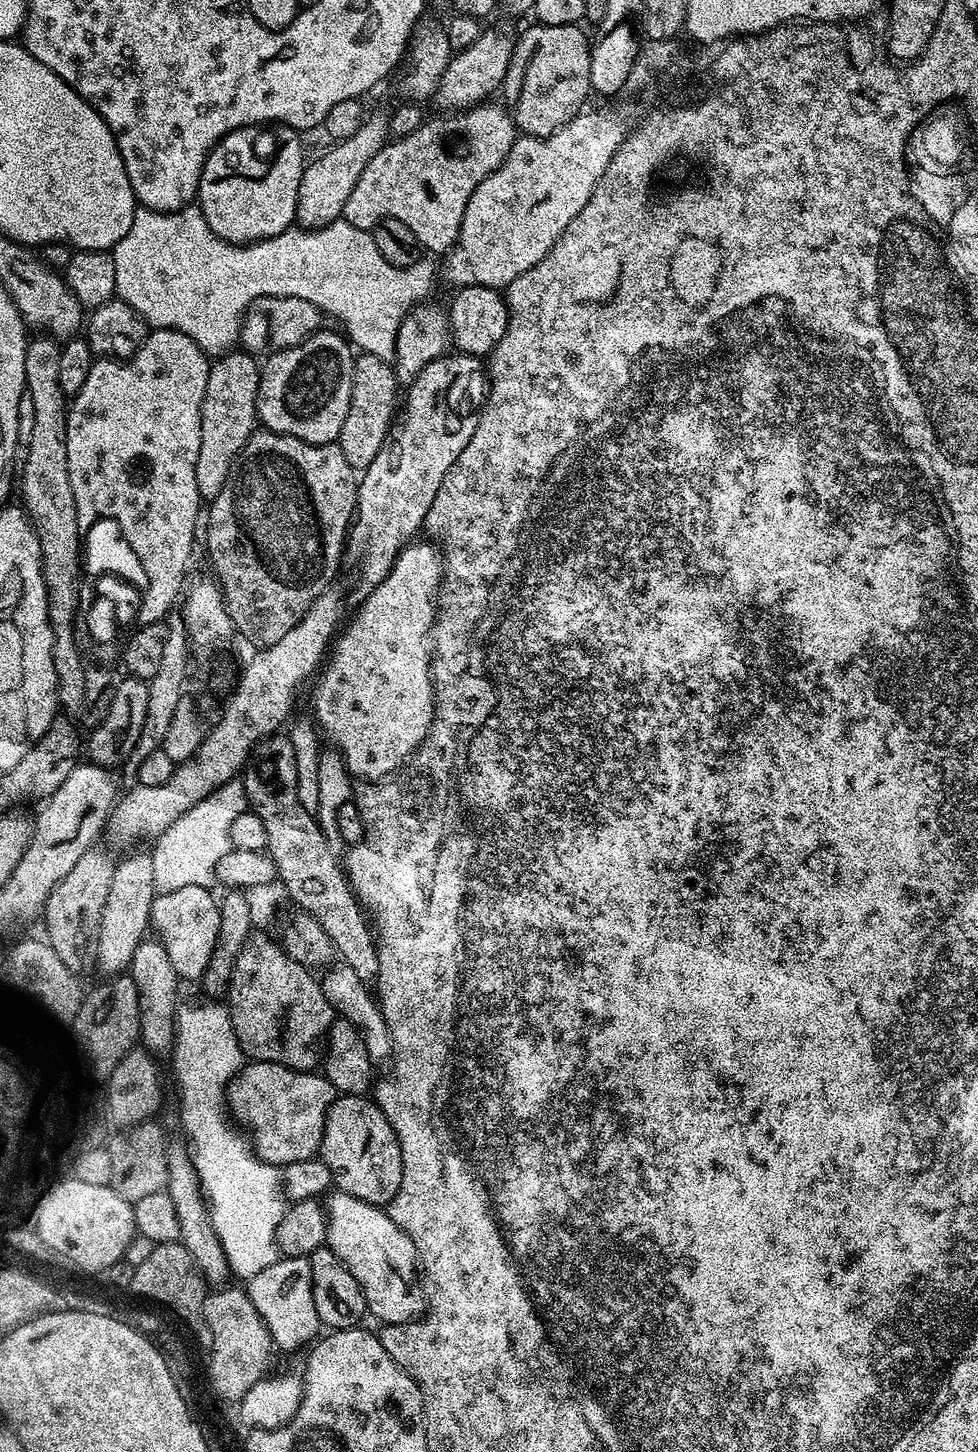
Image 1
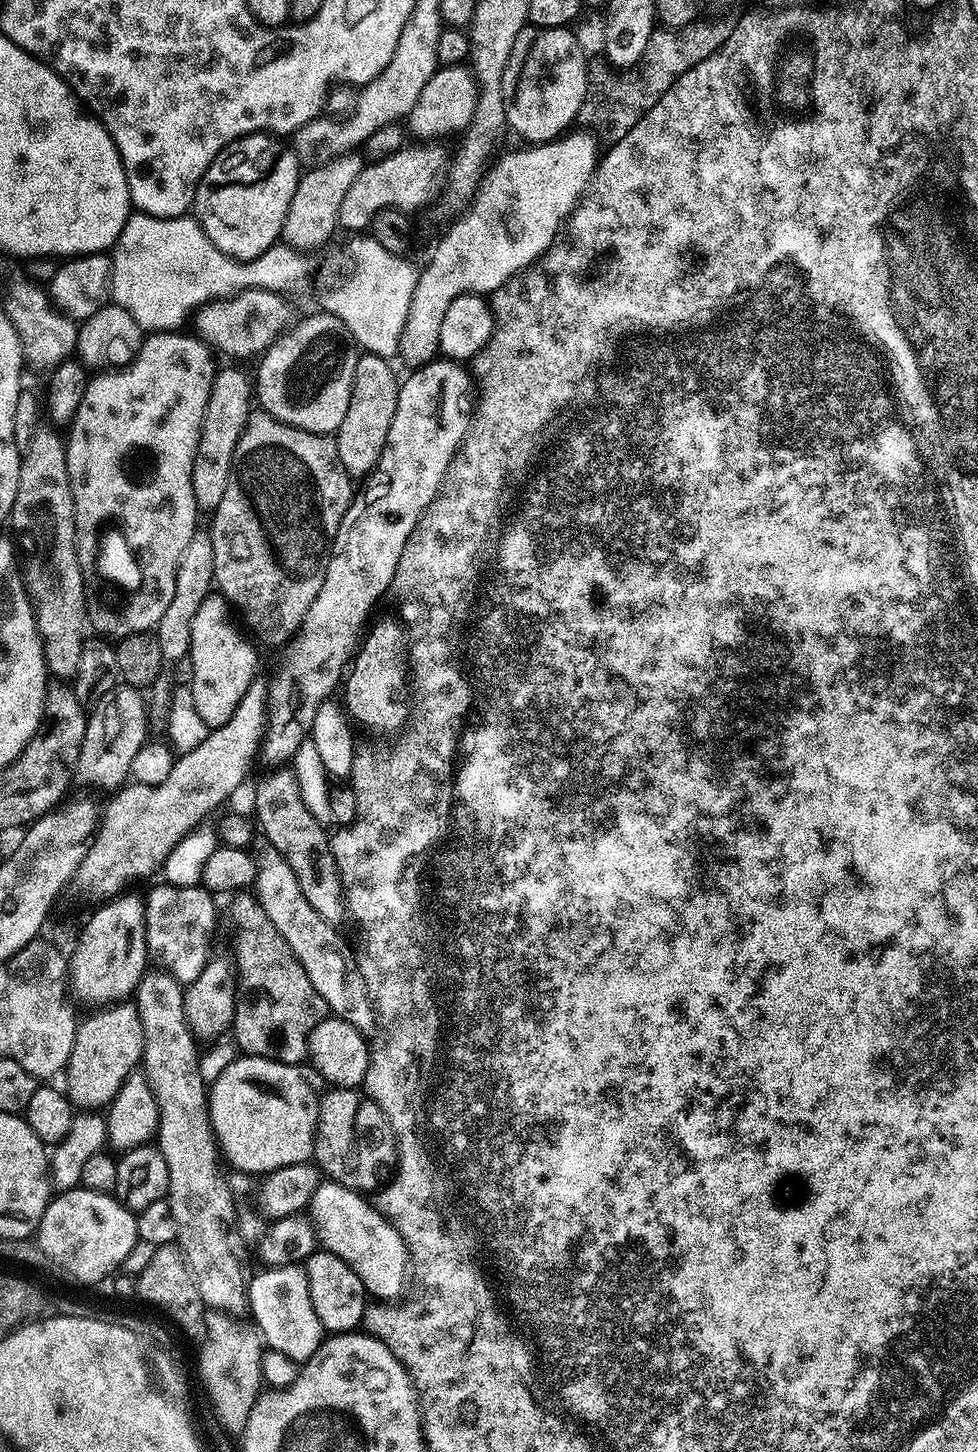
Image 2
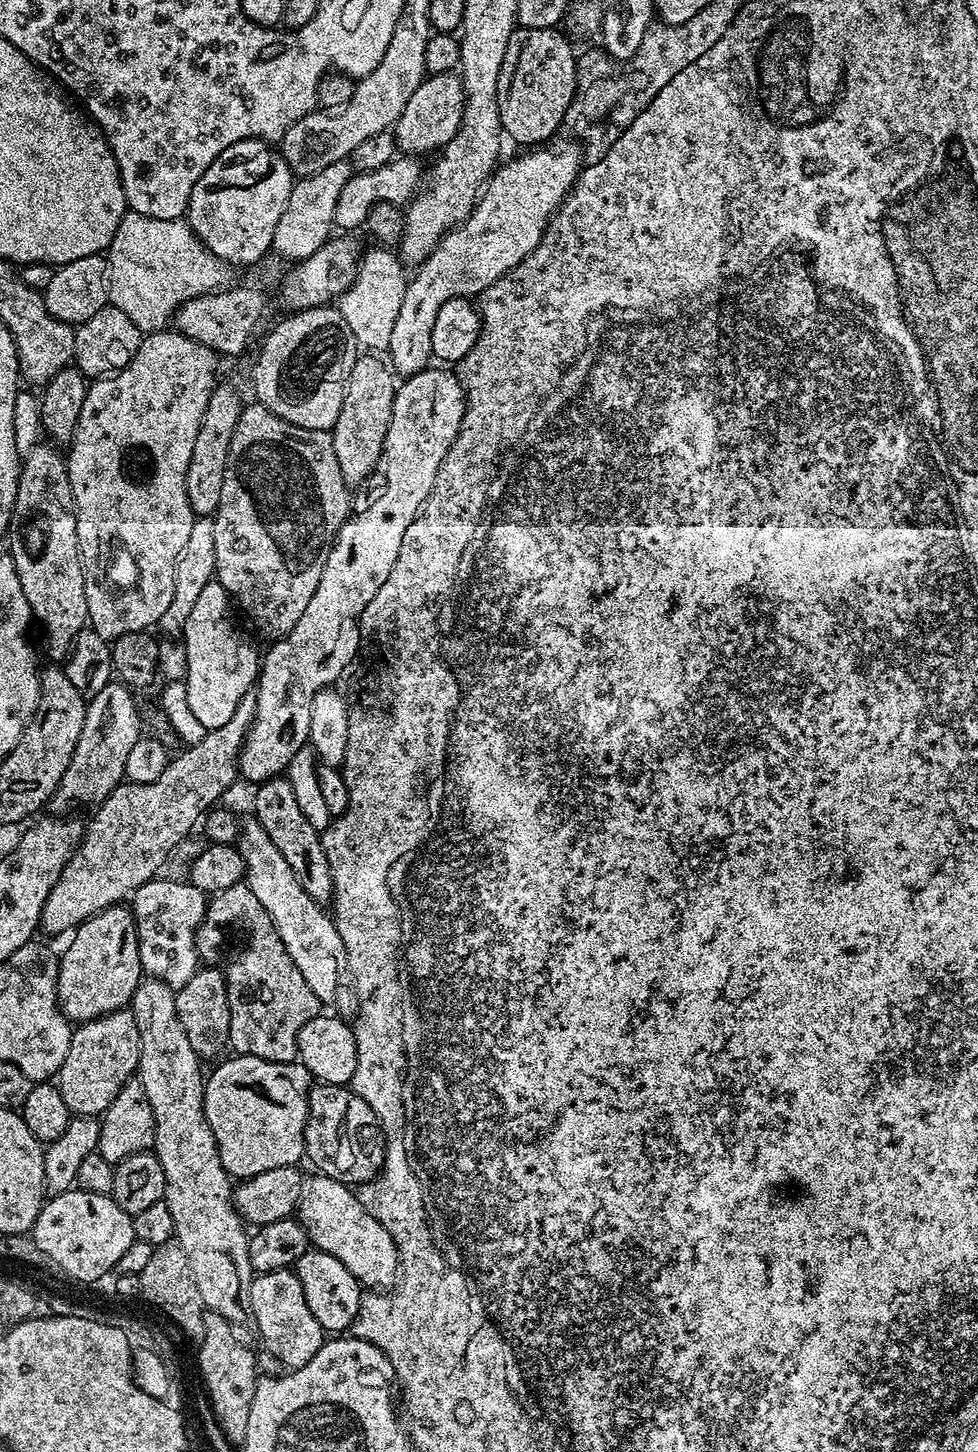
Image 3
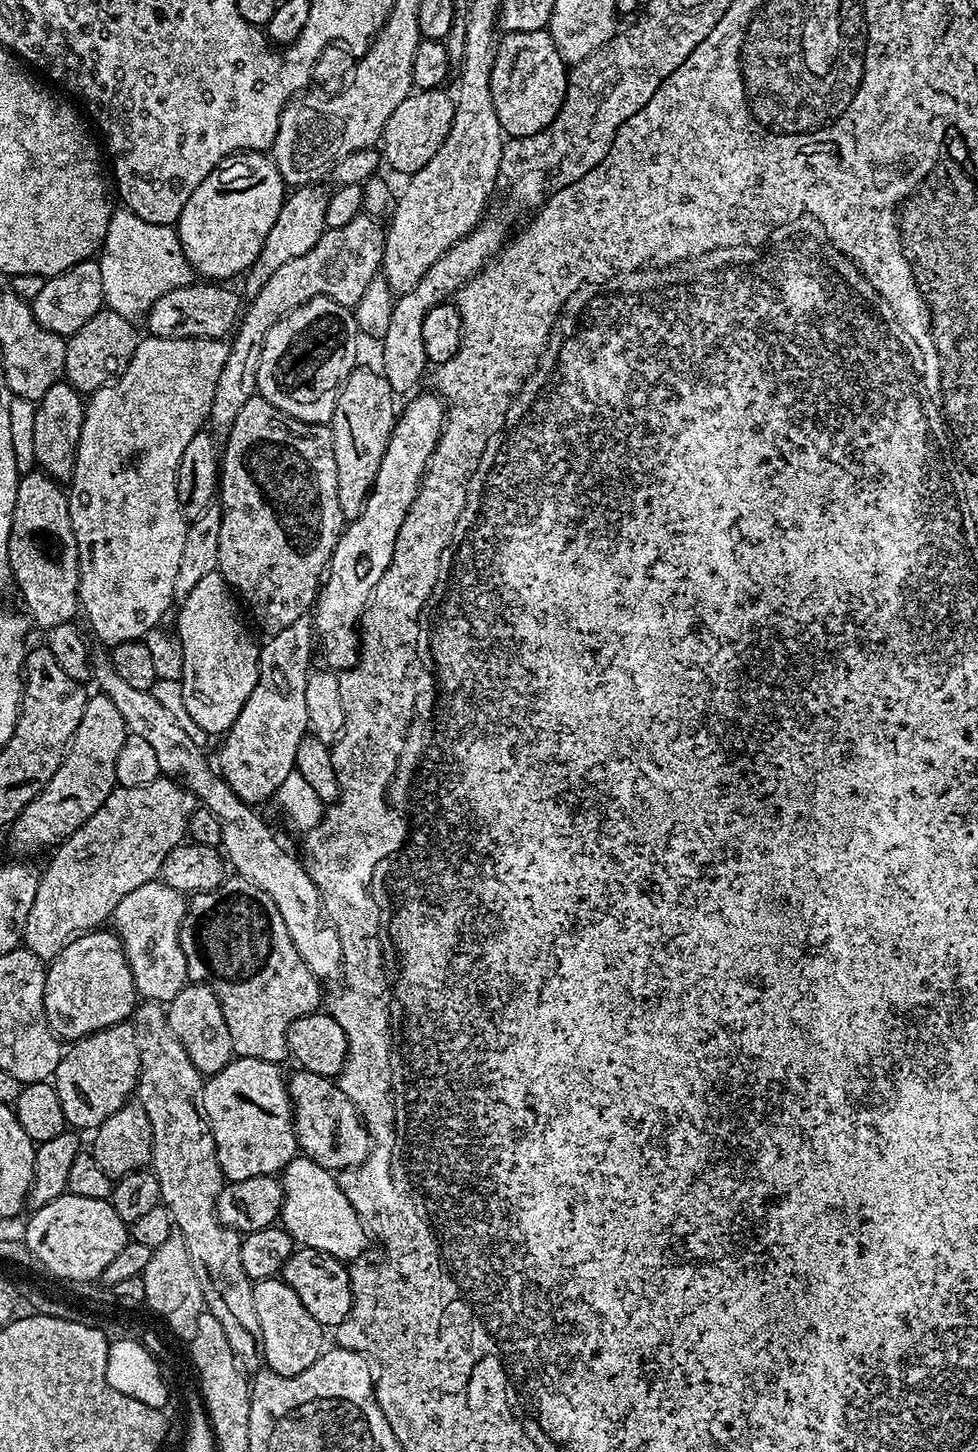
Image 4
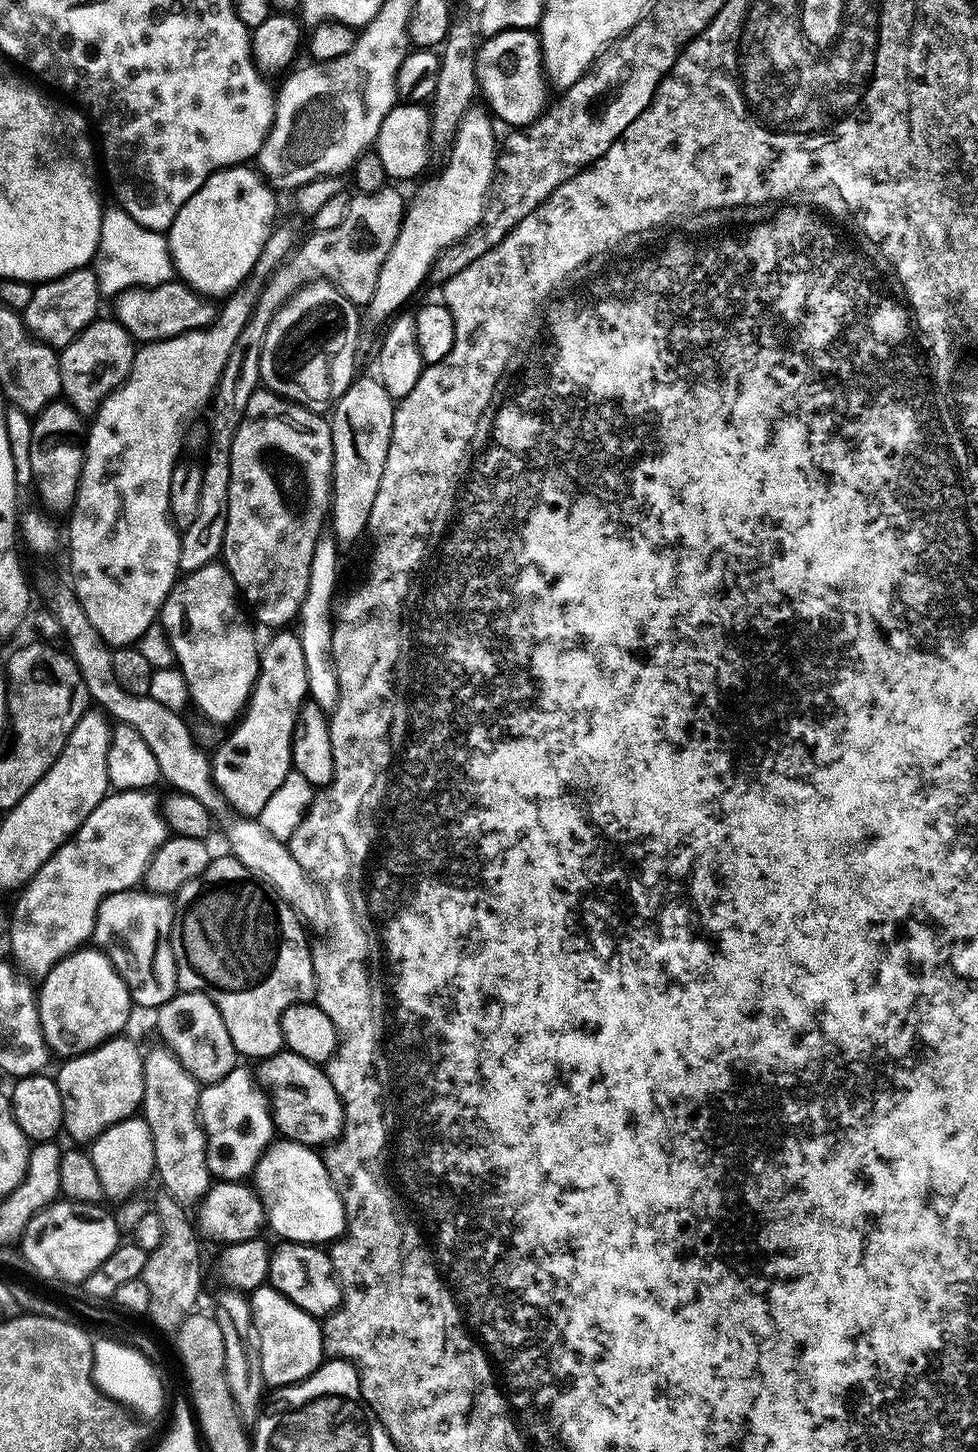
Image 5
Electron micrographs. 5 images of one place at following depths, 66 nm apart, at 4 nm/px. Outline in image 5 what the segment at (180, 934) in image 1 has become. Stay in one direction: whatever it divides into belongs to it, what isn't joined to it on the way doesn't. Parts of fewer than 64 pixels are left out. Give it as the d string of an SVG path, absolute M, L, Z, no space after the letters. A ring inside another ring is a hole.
M140 886L110 894L96 915L96 925L92 931L95 947L110 958L122 982L126 982L137 1009L158 1009L178 991L172 949L173 915L173 901L165 893L149 892Z

